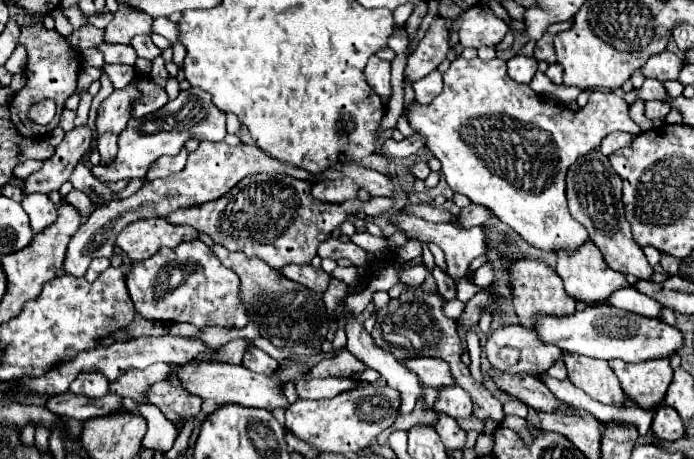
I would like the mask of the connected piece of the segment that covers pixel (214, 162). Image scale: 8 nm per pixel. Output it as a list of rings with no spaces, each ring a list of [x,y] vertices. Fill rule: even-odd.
[[[200,142],[200,146],[192,154],[188,154],[188,162],[180,174],[174,174],[172,178],[164,178],[164,180],[152,180],[152,182],[144,180],[142,188],[130,198],[112,200],[104,206],[96,206],[90,218],[80,226],[80,230],[72,236],[68,244],[64,272],[72,276],[84,276],[94,258],[112,256],[114,242],[120,230],[126,228],[126,224],[140,218],[166,218],[180,208],[190,208],[190,206],[218,200],[228,190],[232,190],[242,178],[258,172],[266,172],[266,174],[290,172],[296,178],[312,178],[306,170],[280,164],[276,162],[276,158],[268,158],[268,154],[264,154],[258,146],[250,146],[250,144],[228,146],[226,142]]]

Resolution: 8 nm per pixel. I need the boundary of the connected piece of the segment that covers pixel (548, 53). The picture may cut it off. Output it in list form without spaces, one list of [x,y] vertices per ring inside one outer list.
[[[566,20],[566,22],[558,22],[558,24],[552,24],[548,26],[548,30],[544,32],[544,36],[536,42],[536,48],[534,48],[534,58],[536,60],[546,60],[548,64],[556,62],[556,52],[554,52],[554,36],[562,30],[568,30],[572,28],[572,20]]]

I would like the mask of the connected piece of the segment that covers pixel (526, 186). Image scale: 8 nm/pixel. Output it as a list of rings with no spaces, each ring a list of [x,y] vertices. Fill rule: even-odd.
[[[456,58],[444,76],[442,94],[426,106],[412,102],[410,108],[404,110],[404,118],[412,130],[426,140],[430,152],[442,162],[442,176],[454,192],[468,196],[476,204],[488,206],[494,216],[534,248],[546,252],[576,252],[590,238],[588,230],[570,216],[566,202],[566,170],[576,162],[576,158],[598,148],[610,132],[622,130],[640,134],[640,128],[632,122],[628,112],[630,104],[624,98],[598,90],[590,92],[590,100],[580,112],[574,112],[566,106],[544,100],[528,84],[512,80],[502,58],[494,58],[490,62],[482,62],[480,58]]]

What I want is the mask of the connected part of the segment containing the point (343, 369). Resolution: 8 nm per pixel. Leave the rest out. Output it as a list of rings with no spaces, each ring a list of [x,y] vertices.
[[[342,348],[336,356],[324,358],[318,364],[314,364],[310,374],[318,376],[318,378],[324,378],[324,376],[352,376],[352,374],[364,372],[366,368],[368,366],[364,366],[364,362],[360,362],[352,352]]]

